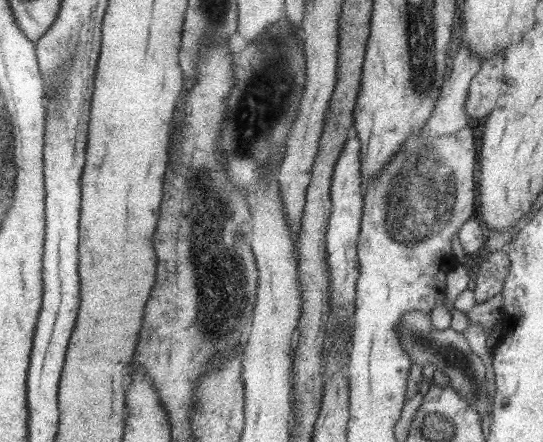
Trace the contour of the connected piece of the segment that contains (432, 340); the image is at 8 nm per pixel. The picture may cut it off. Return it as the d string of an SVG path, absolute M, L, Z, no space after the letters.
M408 311L398 321L398 327L394 330L400 332L402 348L410 354L412 364L420 364L422 369L428 364L433 364L436 370L442 370L448 374L449 385L456 388L458 394L462 394L466 402L480 412L482 419L489 412L493 415L493 405L488 398L484 361L472 351L462 332L454 331L451 327L434 327L430 314L422 313L422 311Z

